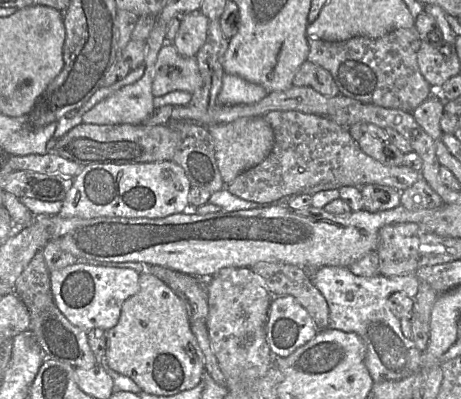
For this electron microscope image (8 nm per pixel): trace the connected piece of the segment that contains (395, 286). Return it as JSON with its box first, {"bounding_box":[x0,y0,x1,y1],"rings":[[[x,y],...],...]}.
{"bounding_box":[309,266,421,383],"rings":[[[325,266],[309,274],[329,308],[329,327],[357,334],[365,344],[365,365],[374,383],[396,381],[414,374],[421,366],[421,352],[401,330],[401,322],[390,310],[388,298],[395,292],[415,298],[420,280],[415,274],[386,277],[354,275],[348,267]]]}

